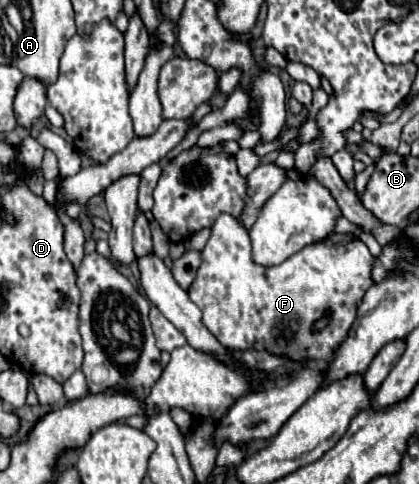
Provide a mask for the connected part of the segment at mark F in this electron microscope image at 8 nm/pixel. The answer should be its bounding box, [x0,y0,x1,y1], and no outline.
[188,213,374,361]

